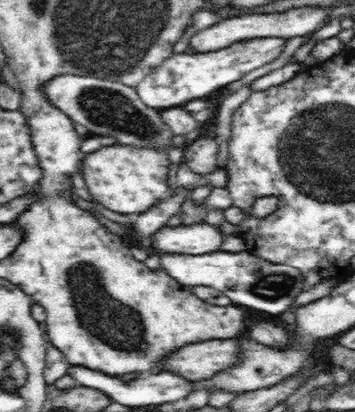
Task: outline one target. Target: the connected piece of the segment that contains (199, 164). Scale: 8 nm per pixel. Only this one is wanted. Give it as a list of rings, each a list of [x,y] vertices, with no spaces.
[[[200,137],[184,146],[183,163],[199,176],[216,170],[218,144],[214,138]]]

